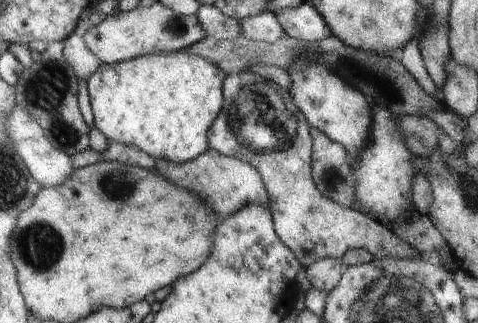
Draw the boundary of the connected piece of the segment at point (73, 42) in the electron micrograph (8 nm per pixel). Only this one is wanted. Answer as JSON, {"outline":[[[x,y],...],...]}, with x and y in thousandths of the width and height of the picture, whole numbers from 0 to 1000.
{"outline":[[[157,96],[140,111],[132,133],[138,192],[151,204],[167,254],[186,254],[188,235],[205,217],[205,204],[213,204],[213,192],[197,173],[190,155],[184,155],[184,142],[176,136],[176,115]]]}

